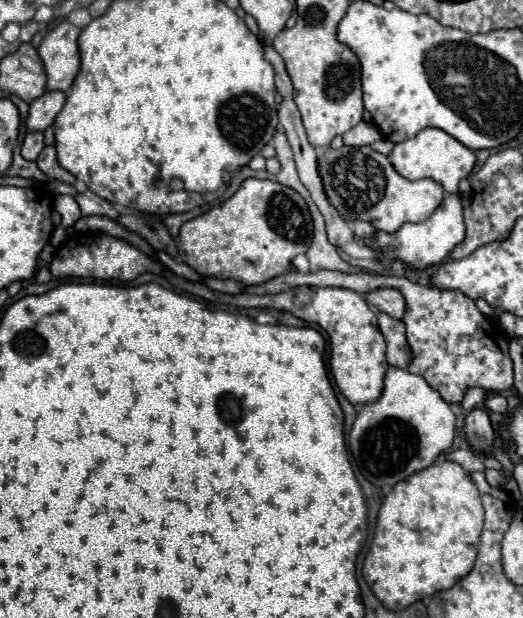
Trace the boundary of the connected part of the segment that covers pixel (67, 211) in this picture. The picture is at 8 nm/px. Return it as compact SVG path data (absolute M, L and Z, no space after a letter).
M57 195L55 197L55 211L63 217L65 227L73 227L77 219L81 219L81 211L73 197L69 195Z

